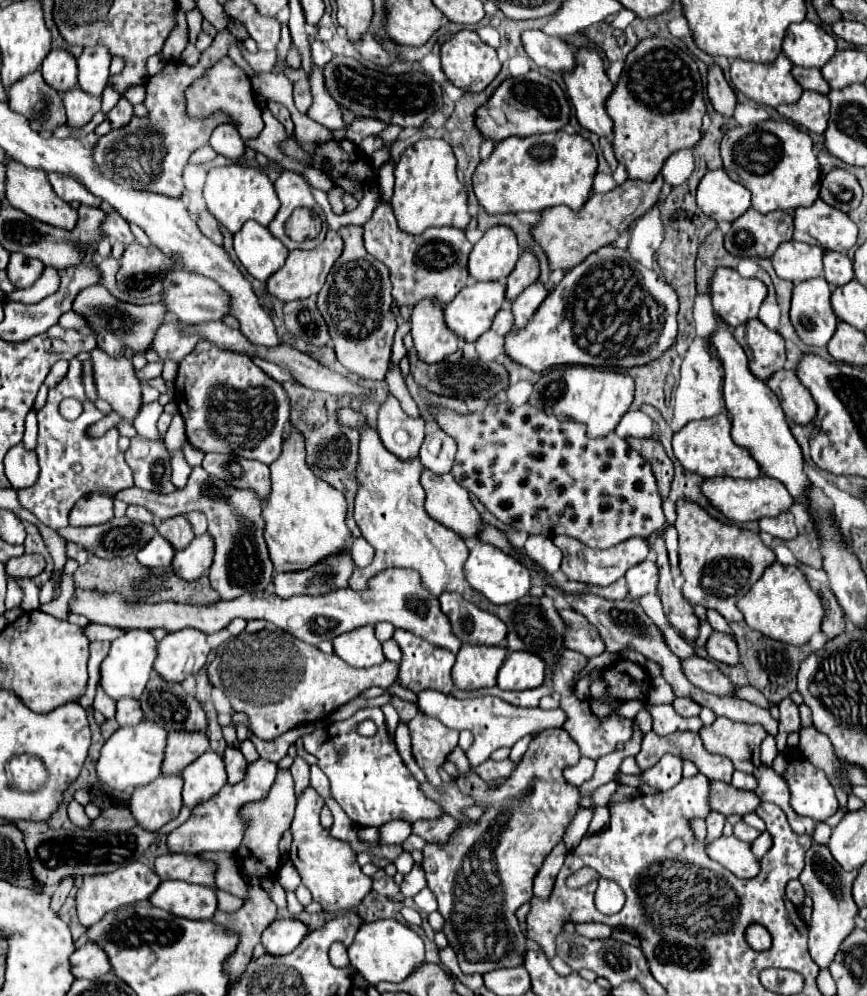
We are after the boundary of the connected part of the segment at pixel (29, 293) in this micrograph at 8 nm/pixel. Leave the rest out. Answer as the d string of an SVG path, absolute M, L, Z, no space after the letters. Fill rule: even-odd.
M45 267L43 275L37 279L37 283L33 283L27 289L15 289L13 293L7 293L7 297L15 299L15 301L23 301L23 303L37 303L43 297L55 293L59 287L59 275L53 267Z

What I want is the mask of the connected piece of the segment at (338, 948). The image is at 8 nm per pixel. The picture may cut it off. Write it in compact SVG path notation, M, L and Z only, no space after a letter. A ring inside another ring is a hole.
M335 941L331 947L329 947L329 959L335 967L339 969L347 969L351 963L349 963L349 957L347 957L347 947L341 943L341 941Z

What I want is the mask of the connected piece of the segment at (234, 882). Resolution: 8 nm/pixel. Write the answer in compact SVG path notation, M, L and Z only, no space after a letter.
M219 851L219 853L199 853L199 857L215 863L215 885L217 885L217 889L229 891L237 897L247 895L247 887L245 887L243 879L239 877L239 869L235 865L233 855Z

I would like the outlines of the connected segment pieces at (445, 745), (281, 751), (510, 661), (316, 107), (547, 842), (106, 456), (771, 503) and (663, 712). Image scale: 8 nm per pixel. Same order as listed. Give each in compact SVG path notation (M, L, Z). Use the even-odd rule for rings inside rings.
M419 712L408 724L411 731L412 753L417 765L425 771L427 781L441 789L443 783L437 769L449 751L459 741L459 731L445 727L439 719Z
M299 727L299 729L295 729L295 731L287 731L278 738L270 741L259 739L259 737L251 737L251 741L255 743L257 753L259 753L261 757L271 759L273 763L277 763L279 759L283 759L283 757L287 755L289 747L295 743L295 739L297 739L301 733L307 733L307 727Z
M517 651L509 653L499 669L497 685L509 691L525 691L543 685L545 663L533 653Z
M313 65L309 73L309 81L311 81L311 91L313 91L313 105L307 109L307 117L327 129L345 127L337 103L333 103L331 95L327 95L327 87L323 83L323 71L319 67Z
M545 729L531 743L523 755L517 769L505 781L505 785L491 789L481 777L469 775L457 779L461 793L469 795L475 805L483 809L477 821L459 825L459 831L451 835L447 847L435 847L427 843L423 847L423 869L427 877L427 887L435 893L439 901L439 913L445 917L445 935L449 945L459 957L459 967L465 975L487 973L497 967L517 967L523 963L527 939L519 921L515 919L515 909L533 897L533 877L539 871L543 857L563 841L565 829L581 809L581 791L563 777L563 769L579 761L579 747L563 729Z
M77 359L69 361L69 371L63 377L63 381L49 389L49 397L43 409L37 411L39 421L39 435L37 435L37 457L39 457L39 479L33 487L27 487L23 491L17 491L19 503L23 509L31 511L43 525L61 529L67 527L67 515L73 509L73 505L87 493L107 493L109 497L115 497L117 491L127 489L133 485L133 473L129 465L123 459L123 453L117 449L119 431L113 427L101 437L87 435L87 429L97 423L103 417L103 413L85 397L83 385L81 385L81 363ZM75 397L83 403L83 413L75 421L67 421L59 415L59 403L61 399ZM79 463L83 467L81 473L73 471L73 465Z
M715 477L715 479L705 479L701 485L703 495L711 501L715 509L719 509L727 519L733 523L749 523L749 521L759 521L761 517L775 517L781 515L783 511L789 511L795 503L787 487L783 483L771 479L771 477L757 477L757 479L731 479L731 477Z
M655 705L649 707L653 715L653 731L657 735L669 735L675 731L699 731L703 727L703 721L699 717L683 719L681 715L675 715L675 709L671 705Z

